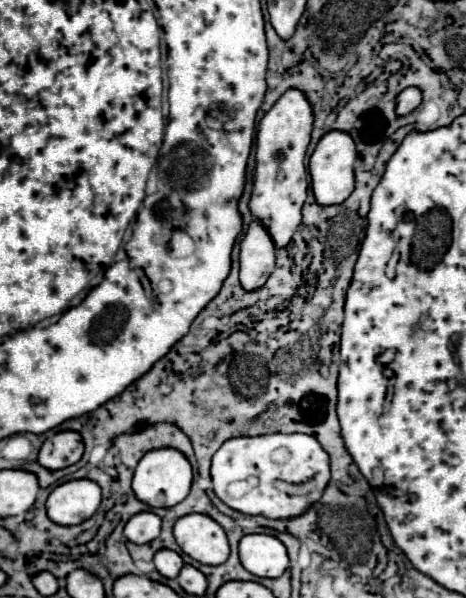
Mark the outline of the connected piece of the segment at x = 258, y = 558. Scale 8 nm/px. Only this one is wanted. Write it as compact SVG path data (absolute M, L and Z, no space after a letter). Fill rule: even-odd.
M246 535L240 541L240 561L246 571L256 577L276 579L280 577L290 561L286 547L272 535Z

